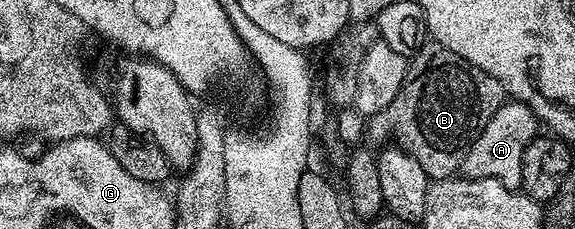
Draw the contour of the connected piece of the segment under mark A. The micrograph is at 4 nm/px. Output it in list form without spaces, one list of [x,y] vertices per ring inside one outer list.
[[[517,102],[503,103],[502,108],[496,110],[496,114],[488,122],[488,126],[484,126],[481,134],[471,142],[461,171],[475,180],[490,178],[499,180],[506,188],[521,189],[522,167],[528,157],[526,147],[539,135],[540,121],[529,106]]]

